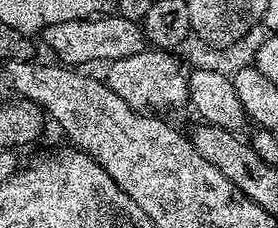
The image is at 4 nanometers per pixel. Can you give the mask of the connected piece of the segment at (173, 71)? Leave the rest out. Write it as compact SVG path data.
M146 47L139 54L127 59L117 59L106 66L105 80L107 86L129 105L131 109L147 111L171 109L174 105L188 104L188 70L184 62L174 52L165 49Z

